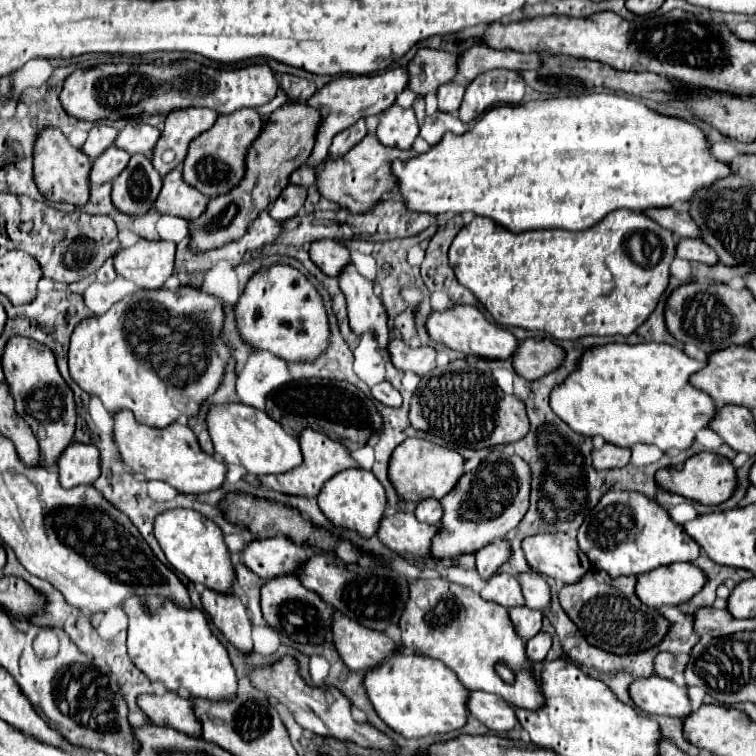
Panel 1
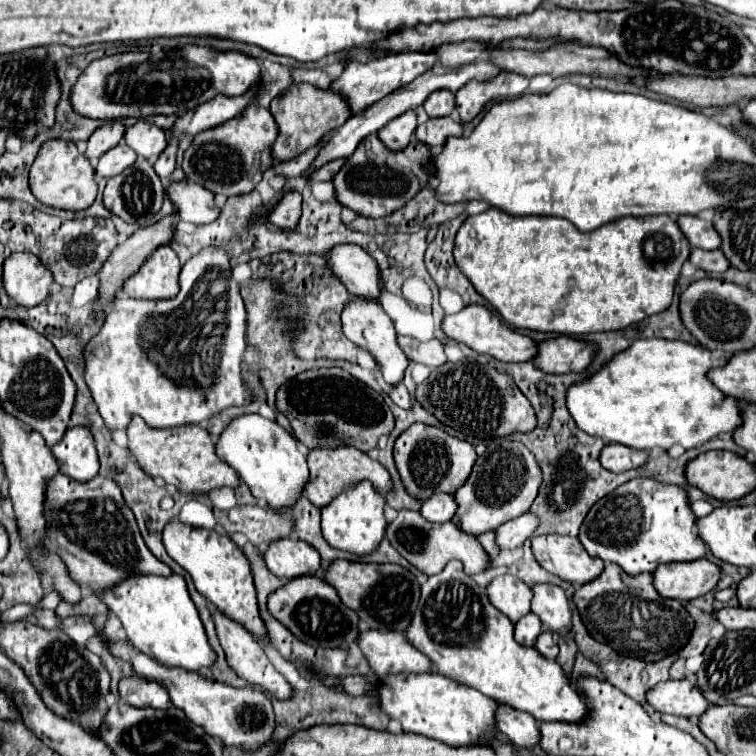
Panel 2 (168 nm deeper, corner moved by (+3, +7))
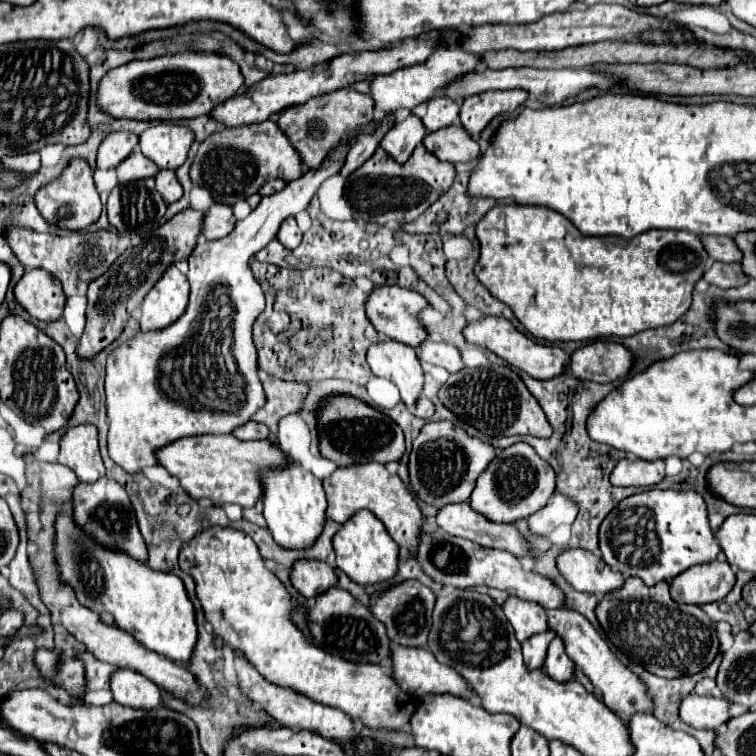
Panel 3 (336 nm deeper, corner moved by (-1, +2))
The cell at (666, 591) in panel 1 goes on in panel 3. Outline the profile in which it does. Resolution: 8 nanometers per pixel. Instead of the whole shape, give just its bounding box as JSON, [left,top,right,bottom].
[671,561,735,603]

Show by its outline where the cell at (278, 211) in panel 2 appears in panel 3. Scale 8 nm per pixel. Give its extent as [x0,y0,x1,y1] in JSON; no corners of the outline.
[277,217,303,249]

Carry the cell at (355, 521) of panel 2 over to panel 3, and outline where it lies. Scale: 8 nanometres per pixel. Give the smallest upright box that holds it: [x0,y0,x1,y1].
[333,511,399,585]

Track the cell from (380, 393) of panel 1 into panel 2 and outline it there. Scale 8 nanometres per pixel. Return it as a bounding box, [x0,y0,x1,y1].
[387,384,411,408]

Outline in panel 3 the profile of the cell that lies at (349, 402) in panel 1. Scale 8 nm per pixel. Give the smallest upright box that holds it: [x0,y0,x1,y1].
[319,397,405,467]

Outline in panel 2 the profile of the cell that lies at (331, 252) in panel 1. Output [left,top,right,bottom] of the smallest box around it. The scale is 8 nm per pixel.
[325,244,379,298]

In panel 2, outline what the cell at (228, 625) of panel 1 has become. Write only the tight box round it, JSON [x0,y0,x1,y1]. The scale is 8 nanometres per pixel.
[213,610,291,700]

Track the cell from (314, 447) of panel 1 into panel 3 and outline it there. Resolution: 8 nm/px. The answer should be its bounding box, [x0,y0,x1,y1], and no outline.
[323,463,425,557]

